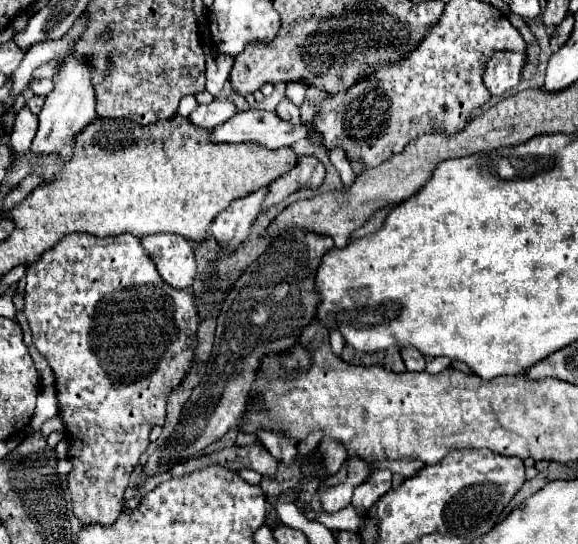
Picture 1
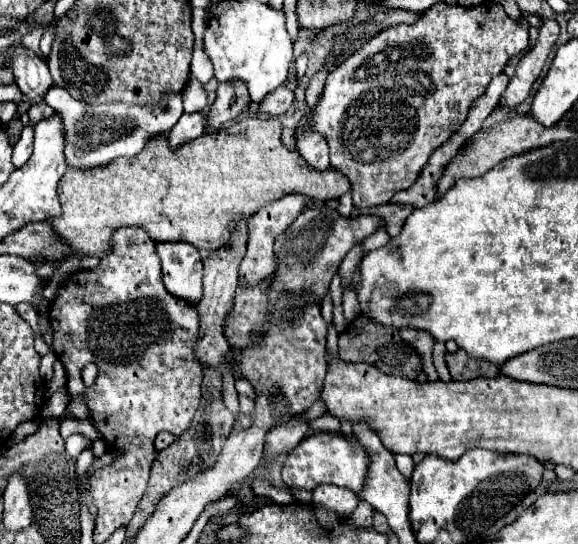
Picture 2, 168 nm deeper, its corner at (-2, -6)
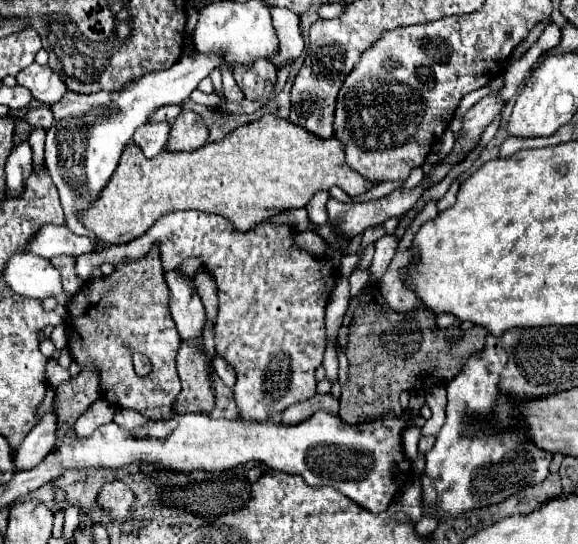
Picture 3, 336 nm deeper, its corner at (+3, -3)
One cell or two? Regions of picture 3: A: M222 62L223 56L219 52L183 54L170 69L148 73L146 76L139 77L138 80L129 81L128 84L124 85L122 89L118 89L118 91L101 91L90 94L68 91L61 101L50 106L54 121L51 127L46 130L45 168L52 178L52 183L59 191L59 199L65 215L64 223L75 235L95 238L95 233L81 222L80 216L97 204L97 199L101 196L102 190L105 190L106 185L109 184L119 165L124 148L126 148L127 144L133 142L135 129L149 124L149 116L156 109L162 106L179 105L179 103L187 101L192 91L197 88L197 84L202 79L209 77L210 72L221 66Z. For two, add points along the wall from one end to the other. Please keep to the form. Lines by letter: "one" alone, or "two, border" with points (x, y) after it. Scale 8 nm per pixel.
A: one

